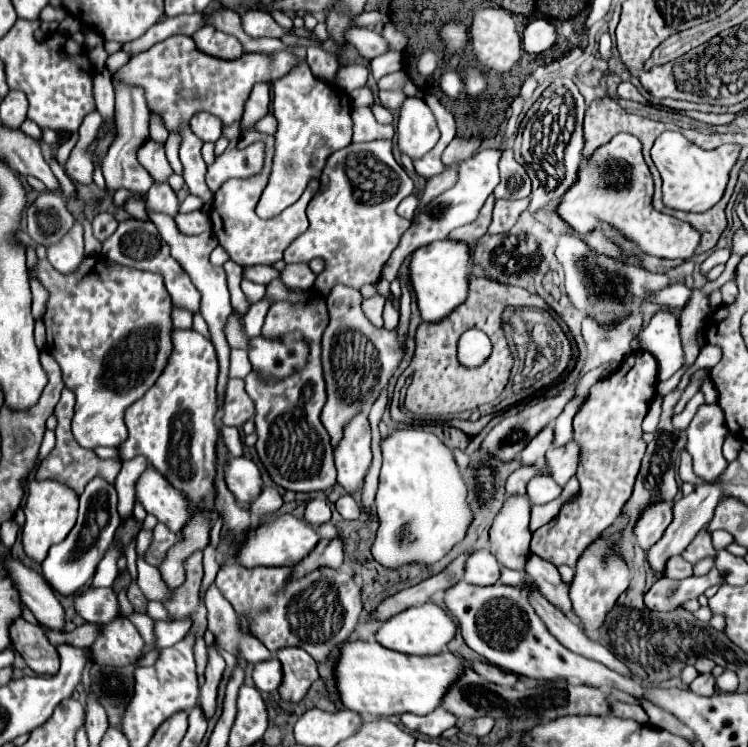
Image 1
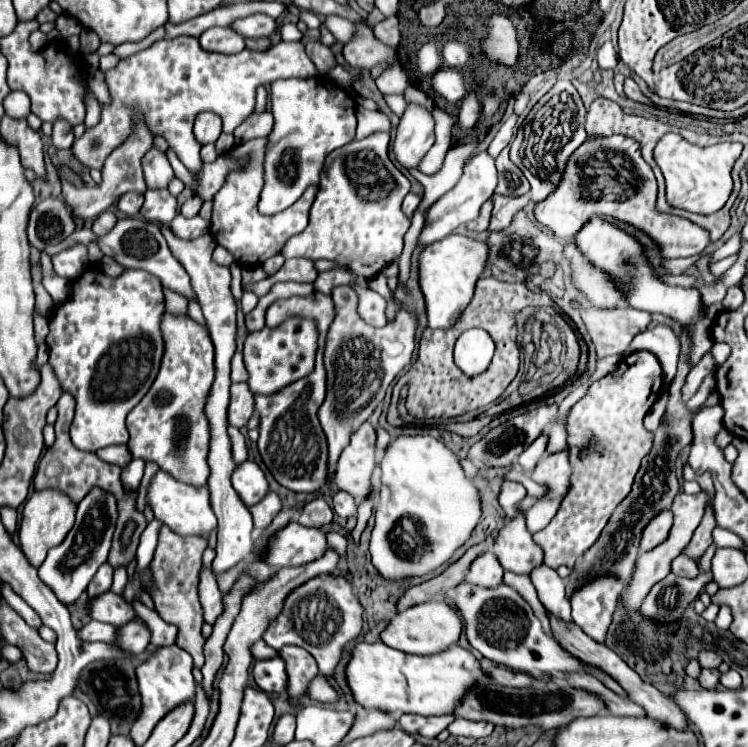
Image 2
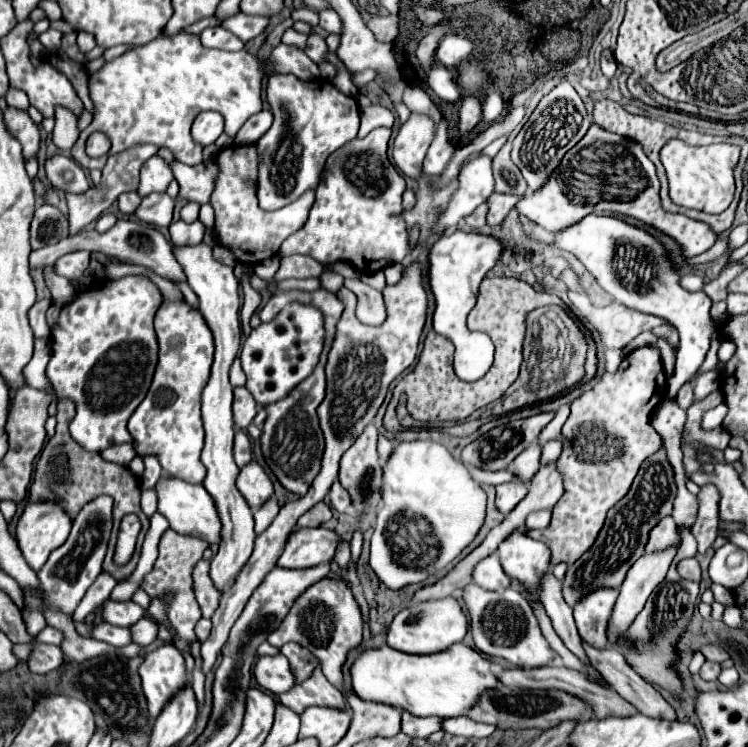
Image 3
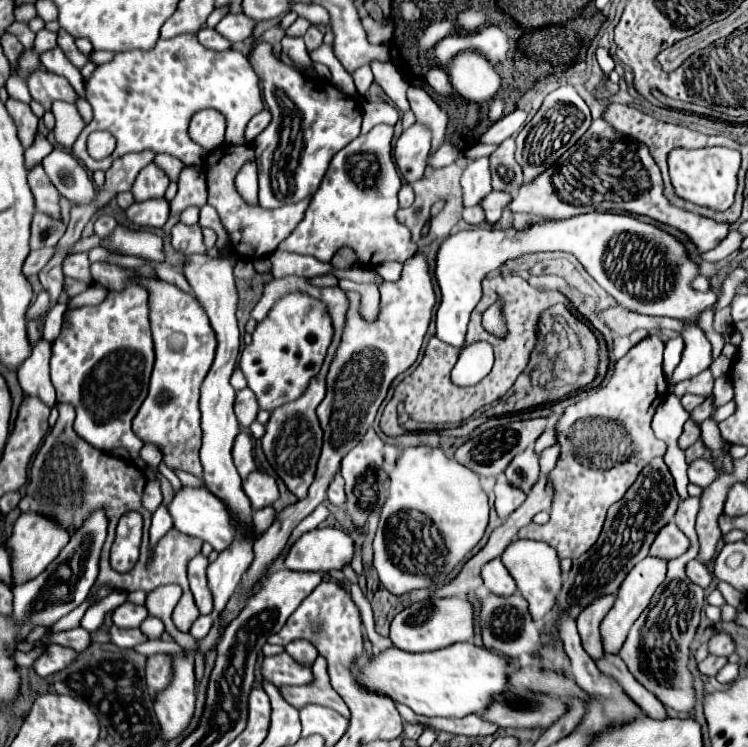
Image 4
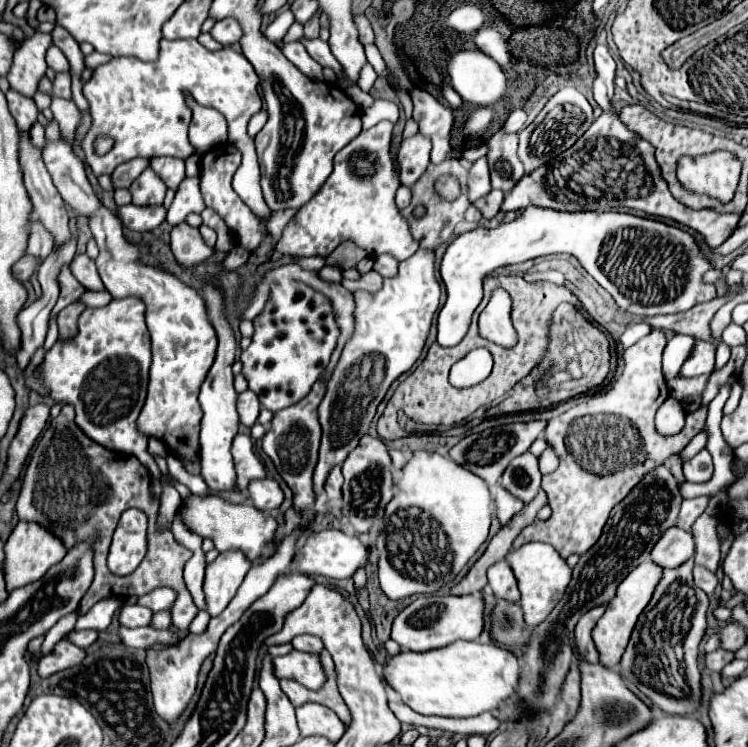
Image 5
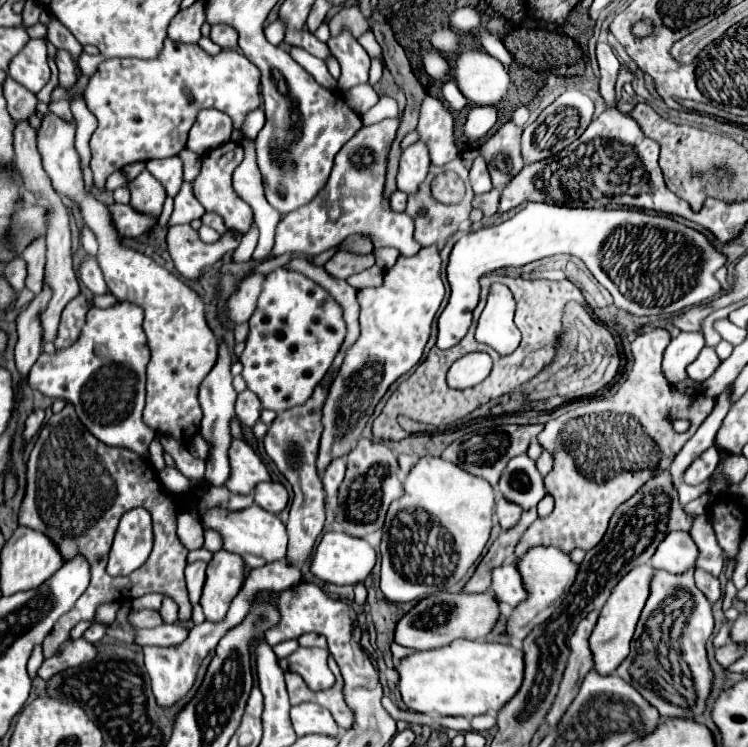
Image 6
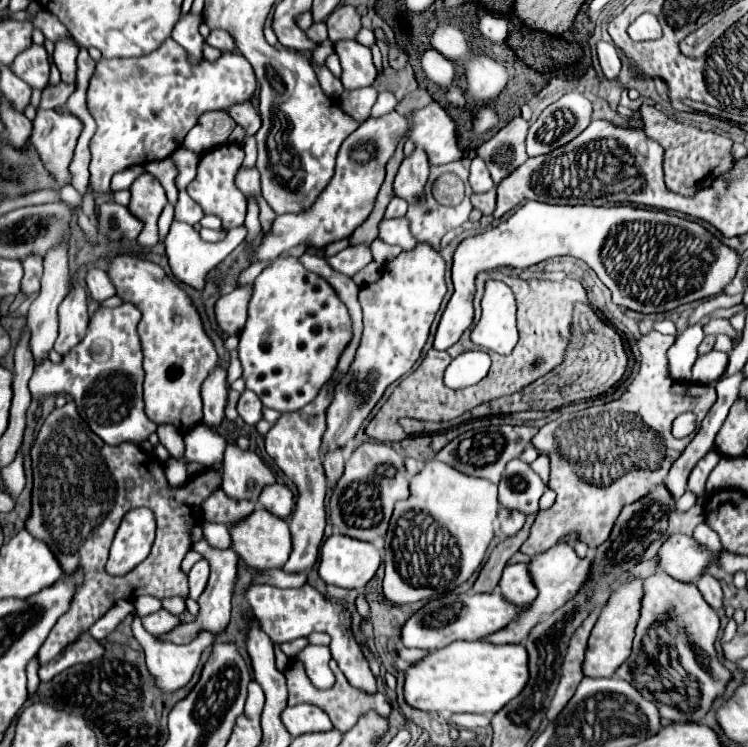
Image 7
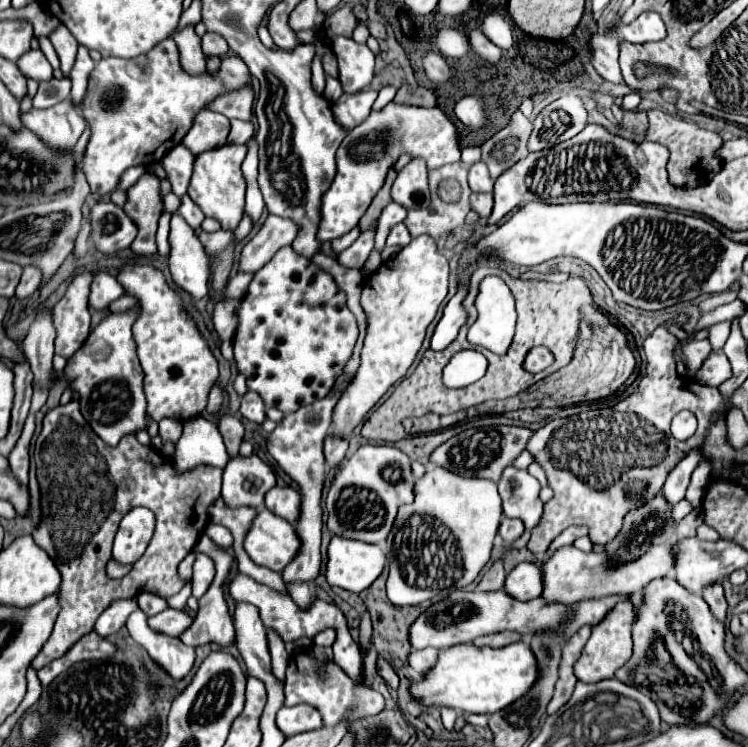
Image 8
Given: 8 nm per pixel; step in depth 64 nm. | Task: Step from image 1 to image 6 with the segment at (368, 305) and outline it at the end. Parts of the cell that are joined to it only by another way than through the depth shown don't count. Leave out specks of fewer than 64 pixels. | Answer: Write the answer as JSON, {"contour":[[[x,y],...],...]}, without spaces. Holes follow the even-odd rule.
{"contour":[[[372,266],[360,274],[354,274],[350,278],[346,278],[346,282],[356,288],[356,290],[362,290],[362,288],[372,288],[372,286],[380,286],[382,284],[382,276],[384,272],[378,268],[378,266]]]}

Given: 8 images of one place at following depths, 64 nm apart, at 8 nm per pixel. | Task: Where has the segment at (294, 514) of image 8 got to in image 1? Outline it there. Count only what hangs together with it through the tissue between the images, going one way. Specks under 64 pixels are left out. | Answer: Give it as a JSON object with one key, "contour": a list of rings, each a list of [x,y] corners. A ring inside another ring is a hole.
{"contour":[[[240,456],[240,458],[228,458],[224,464],[224,482],[228,490],[234,494],[234,498],[240,504],[250,504],[260,492],[262,492],[262,478],[258,466]]]}

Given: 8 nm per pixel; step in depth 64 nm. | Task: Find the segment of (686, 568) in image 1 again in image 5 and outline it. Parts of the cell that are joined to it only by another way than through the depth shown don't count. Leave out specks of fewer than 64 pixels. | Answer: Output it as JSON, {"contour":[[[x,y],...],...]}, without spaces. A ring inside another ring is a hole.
{"contour":[[[694,564],[692,574],[694,574],[694,582],[696,582],[696,586],[698,586],[698,588],[702,588],[702,590],[704,590],[708,596],[712,596],[712,594],[714,594],[714,588],[718,586],[718,580],[716,580],[714,572],[706,570],[704,566]]]}

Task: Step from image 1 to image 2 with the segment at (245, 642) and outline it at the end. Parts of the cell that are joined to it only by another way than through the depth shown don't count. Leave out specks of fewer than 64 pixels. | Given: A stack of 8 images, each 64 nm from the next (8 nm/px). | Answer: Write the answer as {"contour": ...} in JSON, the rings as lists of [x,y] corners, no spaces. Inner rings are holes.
{"contour":[[[202,568],[202,578],[200,578],[200,602],[204,608],[204,620],[208,624],[214,624],[216,618],[224,612],[224,600],[222,600],[222,592],[218,590],[216,578],[212,572],[208,572],[206,568]],[[254,642],[254,644],[250,646],[250,652],[252,652],[254,660],[266,660],[266,658],[278,656],[278,652],[276,652],[274,648],[266,646],[266,642]]]}

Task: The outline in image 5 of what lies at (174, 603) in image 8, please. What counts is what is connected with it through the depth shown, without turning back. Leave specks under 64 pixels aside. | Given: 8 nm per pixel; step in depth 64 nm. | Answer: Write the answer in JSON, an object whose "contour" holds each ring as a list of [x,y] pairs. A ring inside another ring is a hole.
{"contour":[[[158,612],[152,616],[152,622],[150,622],[150,628],[156,628],[156,630],[164,630],[164,628],[170,628],[172,620],[170,620],[170,612]]]}

